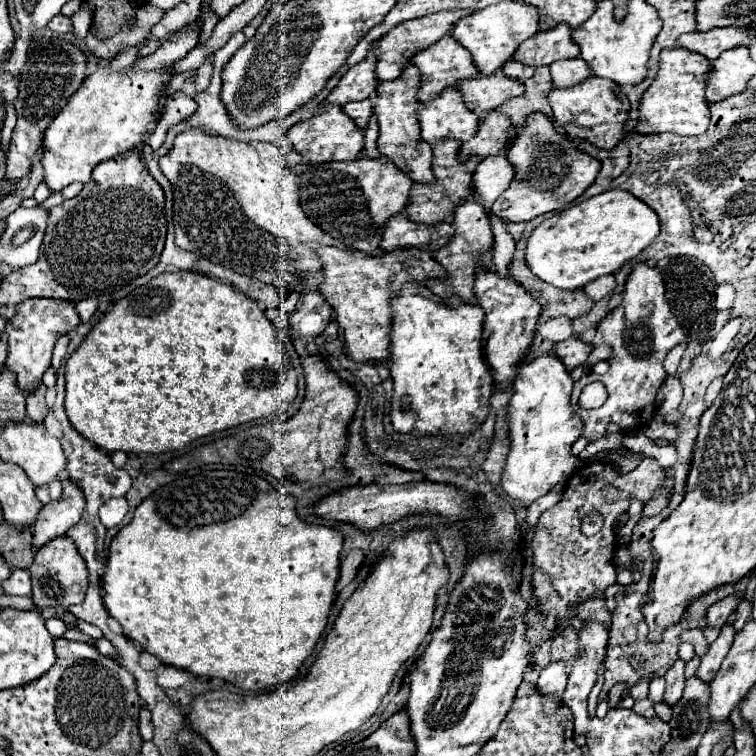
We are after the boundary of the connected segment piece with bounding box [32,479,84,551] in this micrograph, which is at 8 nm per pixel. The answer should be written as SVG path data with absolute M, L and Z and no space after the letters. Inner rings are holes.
M64 481L62 483L62 497L56 501L50 501L40 509L40 515L34 523L34 539L32 549L40 549L48 541L62 537L82 515L84 511L84 495L80 495L80 489L74 487L76 483Z

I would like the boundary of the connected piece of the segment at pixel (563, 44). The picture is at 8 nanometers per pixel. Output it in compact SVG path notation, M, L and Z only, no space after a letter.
M560 23L560 27L554 27L552 31L538 31L532 39L526 39L514 59L530 67L540 67L578 55L580 49L572 41L572 29L566 27L566 23Z

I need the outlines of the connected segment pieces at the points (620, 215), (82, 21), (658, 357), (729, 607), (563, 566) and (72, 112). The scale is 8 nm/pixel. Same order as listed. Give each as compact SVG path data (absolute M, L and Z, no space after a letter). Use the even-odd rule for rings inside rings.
M610 189L542 221L528 239L526 263L536 277L558 289L582 289L586 283L602 275L616 273L628 259L632 259L644 247L648 247L656 239L658 231L660 231L660 221L654 209L650 209L644 201L640 201L638 197L634 197L624 189Z
M82 3L78 12L71 17L73 35L76 39L84 39L91 25L91 14L88 3Z
M638 263L626 281L622 303L616 309L612 309L606 315L606 319L602 319L600 325L596 327L596 337L592 345L606 343L612 347L612 357L608 359L610 371L606 375L582 375L574 383L570 399L572 409L575 410L581 391L586 385L600 381L608 389L608 399L602 407L578 409L578 415L584 419L584 437L588 437L590 441L596 441L606 435L604 431L606 419L620 425L624 431L638 429L644 419L652 419L656 407L654 403L656 393L666 379L666 371L662 365L664 357L668 355L670 349L686 341L686 335L678 325L664 293L666 291L660 269L646 263Z
M728 595L728 597L724 597L724 599L720 599L720 601L716 601L712 607L710 607L710 611L708 611L708 625L710 627L724 627L724 623L728 621L728 617L738 609L738 605L740 605L740 597L736 597L736 595Z
M646 457L632 473L626 473L622 475L620 471L616 471L612 467L612 463L590 463L590 465L604 465L604 471L578 471L570 481L568 481L568 487L566 487L566 493L562 497L562 501L558 505L554 505L552 509L544 511L540 521L538 521L538 529L534 533L534 541L532 541L532 551L534 551L534 575L532 575L532 585L534 585L534 593L536 593L536 599L540 601L540 613L544 615L552 615L556 617L560 623L564 621L570 621L570 615L576 613L578 605L582 605L586 599L590 597L596 597L596 595L604 595L606 587L616 583L616 569L614 565L610 563L612 557L614 557L614 551L616 551L616 535L614 535L614 529L612 529L612 523L614 519L626 511L630 507L630 501L628 499L616 499L616 501L610 501L610 499L604 499L602 497L602 489L604 487L616 487L620 491L630 491L632 495L636 495L642 503L650 501L654 497L654 491L664 483L664 469L658 465L656 459L652 457ZM588 511L604 511L604 527L600 531L600 535L594 535L594 537L586 537L580 533L580 519L584 519L584 513Z
M108 63L100 65L84 83L82 87L68 99L64 111L56 115L56 119L50 123L48 131L44 133L44 157L42 157L42 167L44 167L44 183L48 185L50 191L62 191L66 185L80 181L88 183L92 169L102 163L104 159L112 159L132 147L140 147L148 135L150 129L158 123L162 115L162 105L160 105L160 95L166 89L168 81L172 77L168 75L168 69L164 71L132 71L132 69L122 69L118 73L110 73Z

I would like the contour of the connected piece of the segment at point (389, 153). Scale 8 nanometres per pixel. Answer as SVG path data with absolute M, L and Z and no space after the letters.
M414 65L404 69L404 75L394 81L384 81L376 89L376 107L374 113L380 123L378 151L390 163L394 163L404 175L408 175L414 183L432 183L432 145L428 145L420 135L418 123L418 93L420 89L420 71Z

